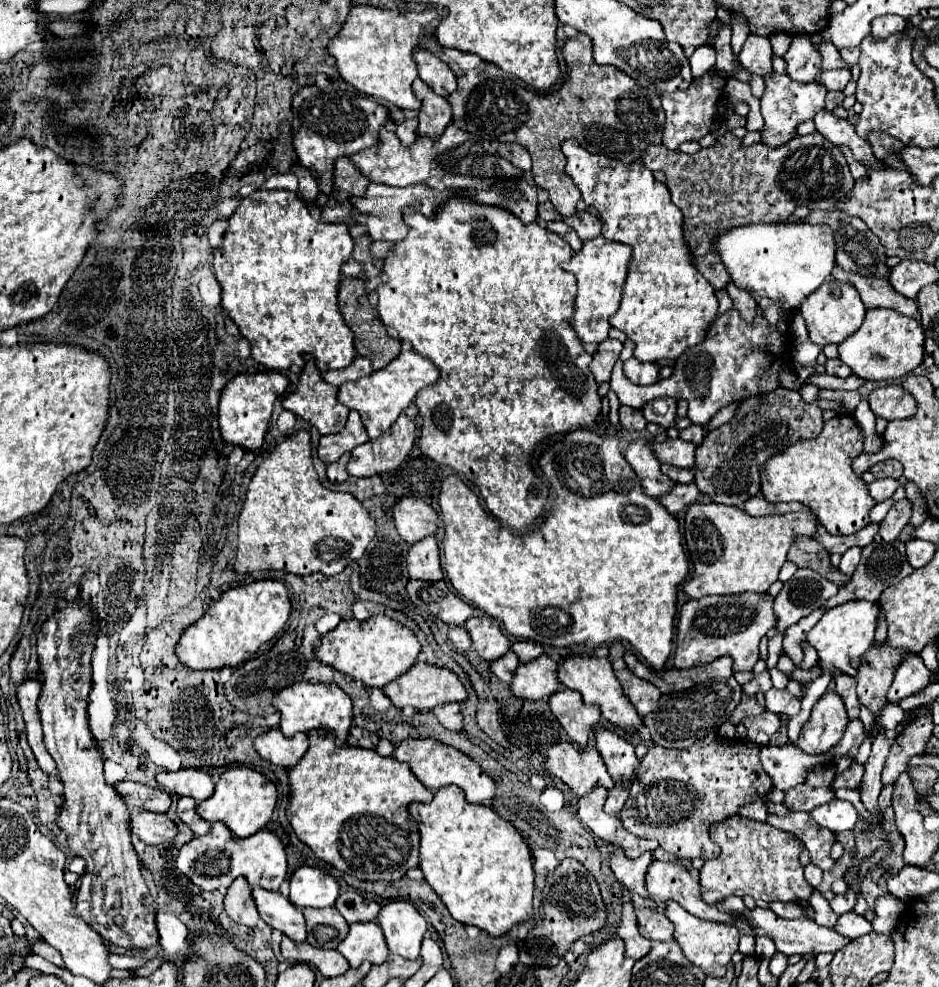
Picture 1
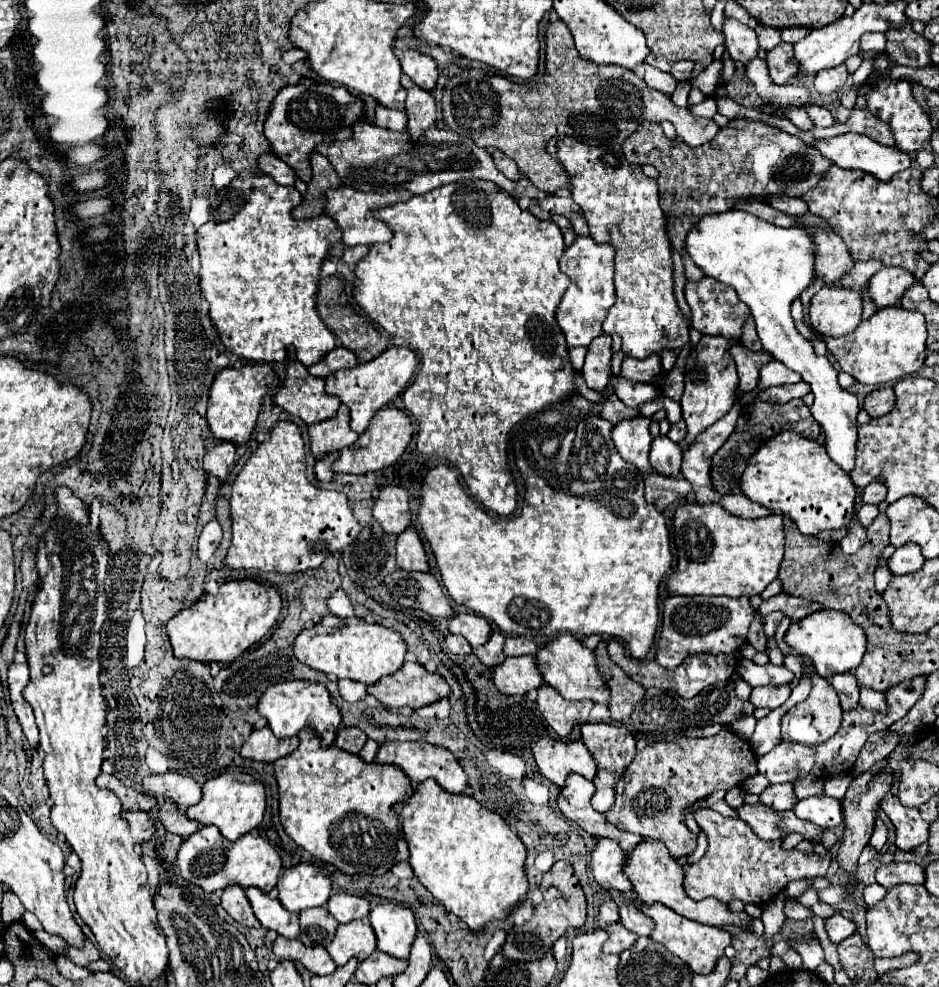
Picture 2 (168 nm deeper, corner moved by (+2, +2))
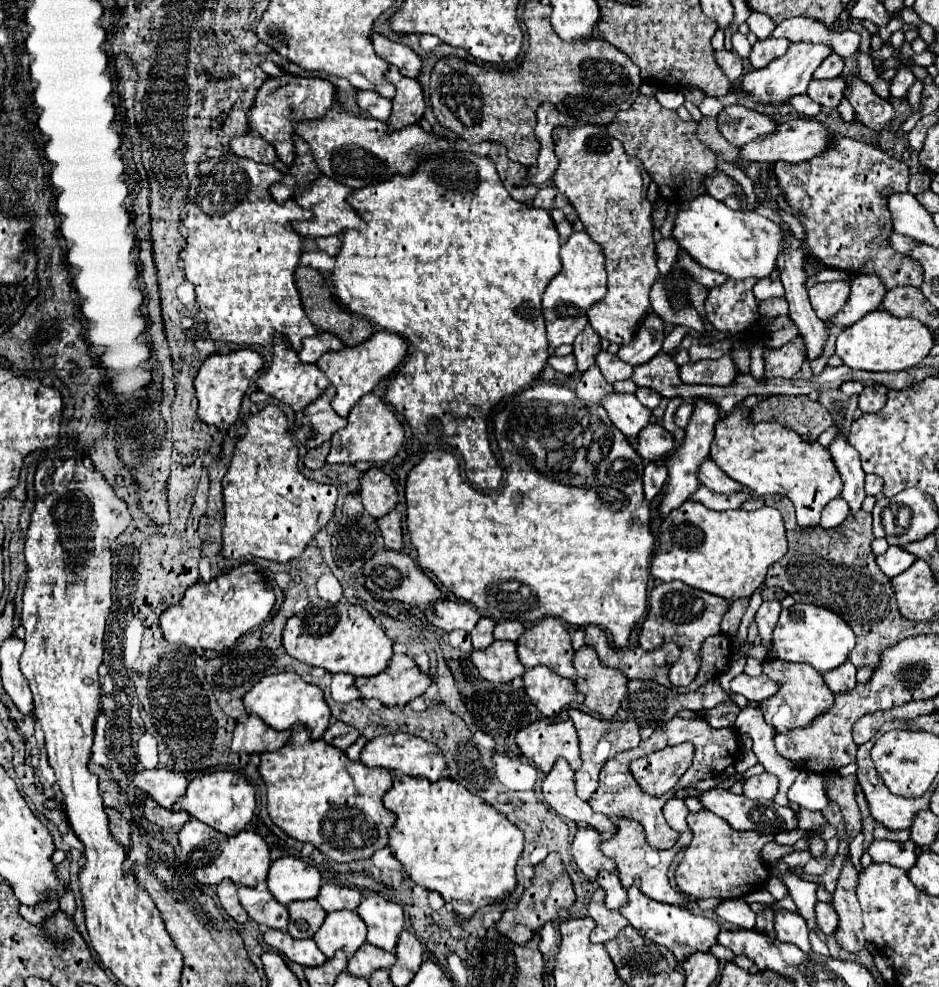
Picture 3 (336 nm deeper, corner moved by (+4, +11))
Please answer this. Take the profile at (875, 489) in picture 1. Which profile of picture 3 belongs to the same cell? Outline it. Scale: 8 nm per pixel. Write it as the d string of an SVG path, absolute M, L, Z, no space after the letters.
M867 475L865 477L865 493L867 495L879 495L883 489L883 481L877 475Z

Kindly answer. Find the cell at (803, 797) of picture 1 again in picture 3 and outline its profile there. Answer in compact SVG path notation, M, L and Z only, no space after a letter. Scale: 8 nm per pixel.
M761 773L743 781L743 795L755 801L773 801L779 791L779 779L771 773Z

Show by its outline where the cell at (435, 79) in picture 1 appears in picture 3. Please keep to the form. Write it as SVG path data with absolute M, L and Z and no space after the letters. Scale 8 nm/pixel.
M373 33L371 41L373 41L377 55L383 57L387 63L395 65L405 77L419 77L421 67L423 67L423 59L411 47L407 47L403 43L395 43L379 33Z

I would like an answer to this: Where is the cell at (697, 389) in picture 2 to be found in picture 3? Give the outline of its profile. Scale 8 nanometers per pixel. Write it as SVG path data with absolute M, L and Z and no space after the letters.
M693 397L689 401L693 403L693 417L689 419L689 425L685 427L685 437L683 437L681 445L673 451L673 455L665 463L665 467L669 471L669 483L667 483L667 493L663 497L663 503L659 507L661 517L665 517L673 509L677 509L683 501L687 501L697 491L697 485L699 485L697 469L703 463L703 459L709 455L709 447L713 441L713 429L715 429L715 423L719 421L719 407L713 401L709 401L705 397Z

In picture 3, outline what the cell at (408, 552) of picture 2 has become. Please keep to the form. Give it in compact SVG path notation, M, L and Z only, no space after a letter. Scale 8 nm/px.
M391 511L385 517L377 519L383 539L385 539L385 547L397 553L403 553L403 527L401 527L401 513L399 511Z

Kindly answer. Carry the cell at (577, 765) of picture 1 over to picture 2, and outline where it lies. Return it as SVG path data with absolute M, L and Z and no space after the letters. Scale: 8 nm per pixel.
M545 736L533 744L531 752L539 772L559 788L563 786L567 774L573 772L585 776L587 780L595 778L595 760L581 740L565 742Z

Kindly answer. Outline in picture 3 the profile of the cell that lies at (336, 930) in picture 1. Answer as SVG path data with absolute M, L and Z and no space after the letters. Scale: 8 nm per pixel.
M317 899L309 901L295 901L289 905L289 935L295 939L307 939L317 933L317 929L323 925L327 913L319 905Z

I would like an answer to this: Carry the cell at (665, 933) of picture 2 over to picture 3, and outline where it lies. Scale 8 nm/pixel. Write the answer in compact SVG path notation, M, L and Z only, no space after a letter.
M637 885L629 887L629 903L625 907L621 907L621 915L627 917L629 925L639 929L647 939L671 949L675 953L677 961L685 961L685 957L699 953L699 951L711 951L711 947L717 943L717 935L721 931L717 921L699 917L683 907L653 901L649 897L645 897Z

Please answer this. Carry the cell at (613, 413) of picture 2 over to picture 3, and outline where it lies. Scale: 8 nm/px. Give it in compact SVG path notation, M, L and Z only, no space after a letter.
M593 365L591 369L587 369L581 377L581 381L575 387L575 393L587 401L587 403L601 403L607 395L613 395L615 389L613 385L609 385L603 377L601 371L597 369L597 365Z

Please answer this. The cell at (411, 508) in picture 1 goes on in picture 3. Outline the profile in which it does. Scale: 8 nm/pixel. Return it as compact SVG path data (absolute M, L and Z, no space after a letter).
M369 469L367 473L363 473L361 499L365 511L375 519L393 511L399 503L399 495L391 477L385 475L381 469Z

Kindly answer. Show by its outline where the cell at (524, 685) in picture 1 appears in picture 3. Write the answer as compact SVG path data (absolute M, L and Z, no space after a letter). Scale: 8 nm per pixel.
M493 641L487 649L473 651L471 661L479 669L481 677L493 683L511 683L525 673L517 651L511 641Z

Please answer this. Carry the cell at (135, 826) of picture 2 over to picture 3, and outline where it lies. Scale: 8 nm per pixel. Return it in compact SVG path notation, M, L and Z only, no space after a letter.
M107 809L107 815L109 815L109 829L111 829L111 835L121 843L125 845L125 849L131 847L131 821L117 809Z

